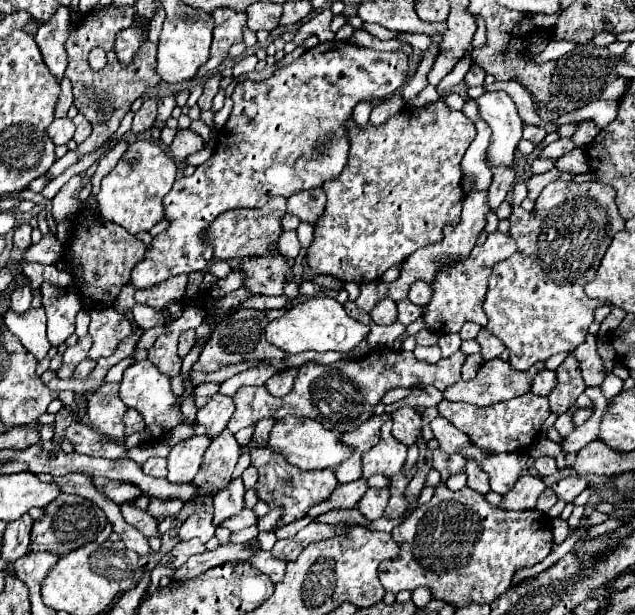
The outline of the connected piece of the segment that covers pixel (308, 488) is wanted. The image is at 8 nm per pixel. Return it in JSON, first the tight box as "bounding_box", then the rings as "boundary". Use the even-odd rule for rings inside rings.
{"bounding_box":[251,449,337,529],"boundary":[[[257,449],[257,451],[251,451],[251,465],[259,471],[259,481],[257,485],[253,487],[257,497],[261,501],[265,501],[269,505],[269,509],[283,509],[279,521],[275,523],[273,529],[279,529],[283,525],[289,525],[301,517],[307,515],[307,511],[325,501],[337,487],[337,479],[333,475],[331,469],[317,469],[317,471],[301,471],[299,467],[291,467],[281,455],[275,455],[273,451],[267,451],[267,449]],[[285,491],[289,491],[289,499],[283,499],[285,497]]]}

